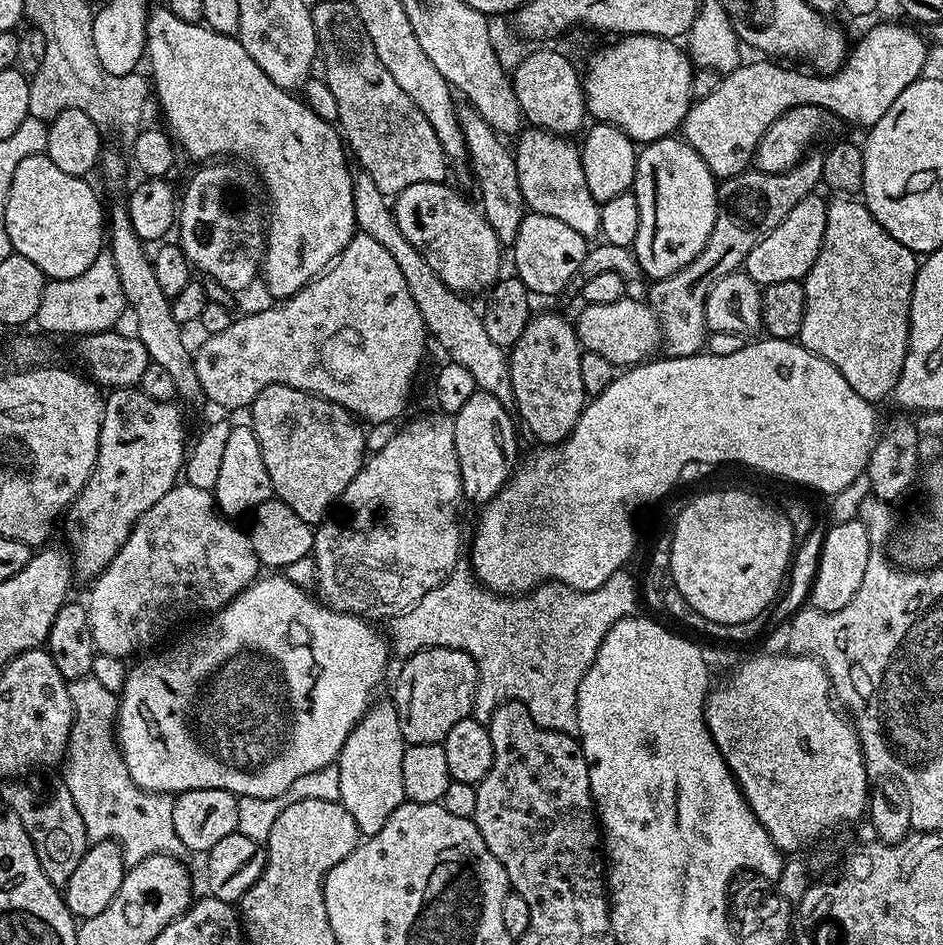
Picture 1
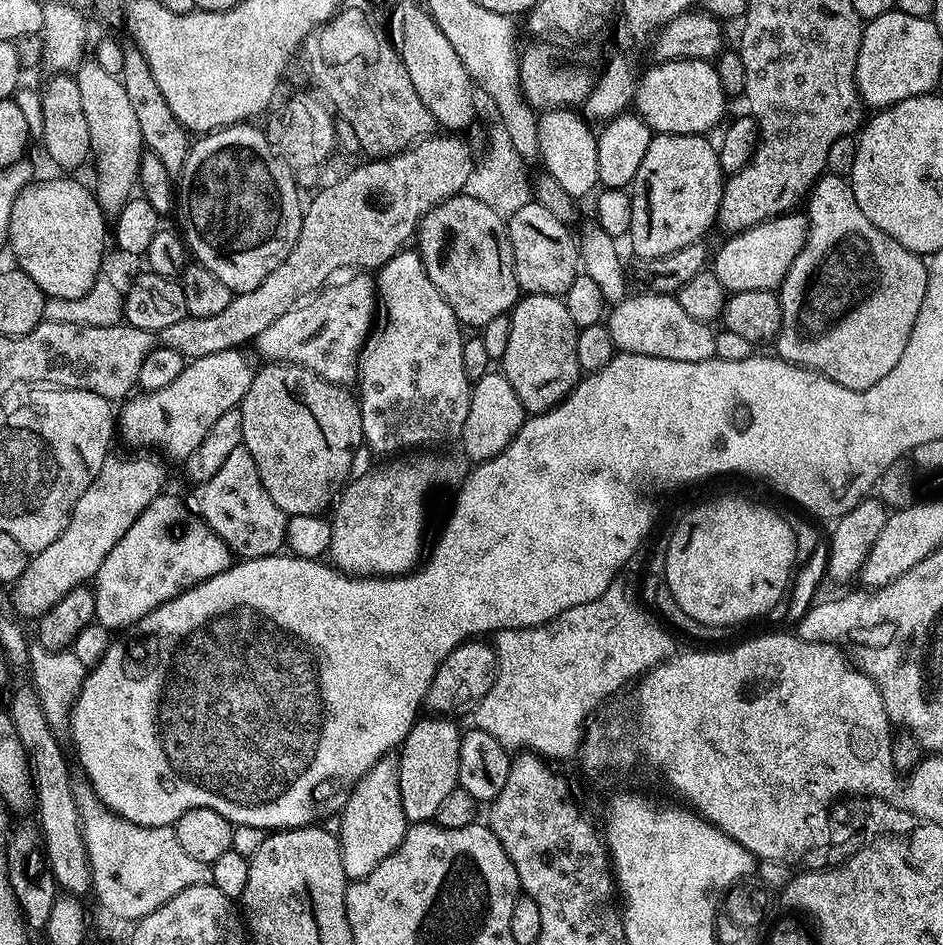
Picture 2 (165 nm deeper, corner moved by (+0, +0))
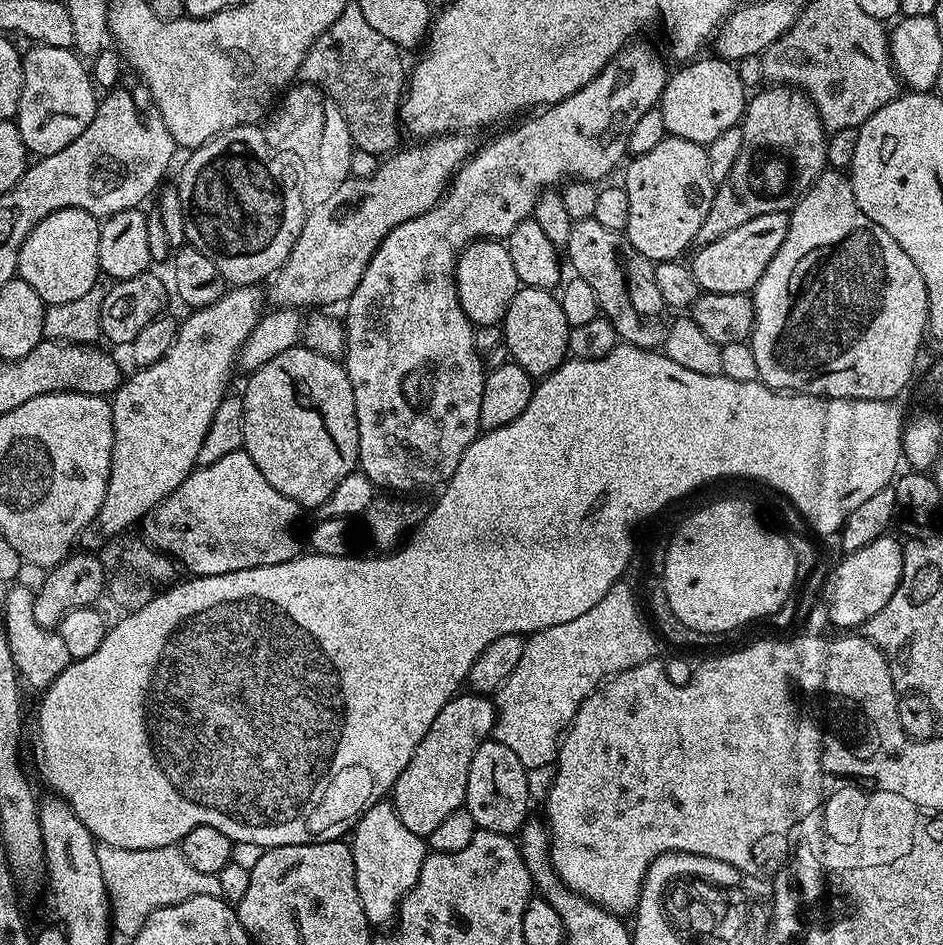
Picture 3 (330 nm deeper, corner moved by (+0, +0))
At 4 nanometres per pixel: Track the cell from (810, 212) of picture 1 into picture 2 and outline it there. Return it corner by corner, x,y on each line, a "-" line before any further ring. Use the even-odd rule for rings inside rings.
793,210
772,220
763,220
744,232
737,232
727,237
728,241
716,252
716,261
711,261
711,271
715,272
718,282
725,293
742,290
779,289
786,278
790,266
794,266
794,258
802,250
808,237
808,218
803,211

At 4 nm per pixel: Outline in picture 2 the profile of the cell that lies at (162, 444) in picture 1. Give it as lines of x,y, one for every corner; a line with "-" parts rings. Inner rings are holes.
231,348
218,354
206,354
197,360
188,360
182,374
178,374
178,378
174,378
170,386
153,392
140,390
129,395
123,401
124,409
121,412
119,409
118,412
119,439
121,436
132,448
157,448
158,451
165,452
170,459
182,462
197,448
198,442
206,438
210,426
214,426
214,422
218,422
218,418
222,418
226,410
237,407
244,401
244,395
246,390
250,390
250,382
254,375
254,368
248,365
244,354
243,351

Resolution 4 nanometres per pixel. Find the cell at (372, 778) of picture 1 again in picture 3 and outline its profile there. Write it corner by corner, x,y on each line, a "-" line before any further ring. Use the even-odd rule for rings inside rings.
387,799
372,804
358,817
351,829
351,836
354,878
362,910
369,925
391,925
397,919
401,900
420,877
426,855
425,837
406,830
406,826
402,826
402,818
398,818
395,806

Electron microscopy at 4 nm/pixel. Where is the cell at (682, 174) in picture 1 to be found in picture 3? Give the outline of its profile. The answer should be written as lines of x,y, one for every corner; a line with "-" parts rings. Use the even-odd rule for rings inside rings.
668,136
654,150
635,157
628,169
625,167
622,186
630,198
630,222
626,229
626,239
637,256
659,262
661,260
680,260
688,247
693,247
702,222
706,221
711,203
714,202
717,185
710,178
708,149
705,145
695,144
681,136

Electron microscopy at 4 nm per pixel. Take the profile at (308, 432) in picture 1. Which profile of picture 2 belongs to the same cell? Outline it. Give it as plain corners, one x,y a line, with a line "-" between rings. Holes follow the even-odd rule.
268,362
263,365
265,368
253,375
250,382
250,390
246,390
244,401
240,403
239,410
242,414
242,438
243,448
250,450
250,458
254,458
254,466
258,466
258,474
262,478
262,486
274,498
276,505
289,516
319,516
327,513
333,507
338,493
349,483
350,462
354,462
356,447
363,441
364,431
362,430
362,414
357,397
352,396
347,387
339,384
332,384
328,380
323,380
318,374
314,374
308,368
303,368
301,364
282,364
279,362

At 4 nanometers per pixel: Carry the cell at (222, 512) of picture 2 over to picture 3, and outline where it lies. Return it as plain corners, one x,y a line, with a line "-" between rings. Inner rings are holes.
241,450
226,454
226,458
218,458
218,462
213,464
193,468
192,473
158,507
152,509
143,521
143,539
157,552
175,558
179,567
183,571
185,568
188,571
185,573
192,576
230,574
296,559
296,512
298,505
290,498
278,494
278,490
266,482
262,470
254,466
247,452

